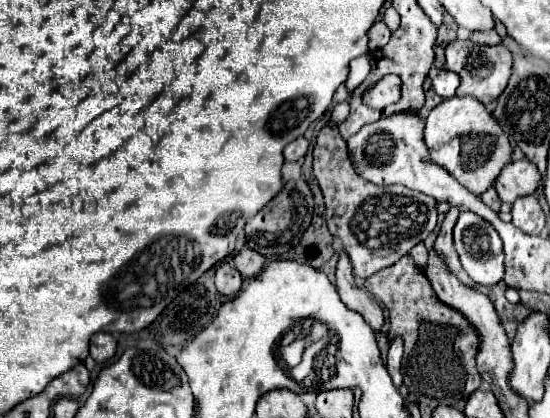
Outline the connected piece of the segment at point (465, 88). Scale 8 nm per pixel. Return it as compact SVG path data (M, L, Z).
M455 40L445 48L447 70L457 72L461 78L461 86L457 88L457 96L473 96L483 104L495 102L501 92L505 90L509 76L511 76L511 52L497 44L497 46L481 46L469 40Z

